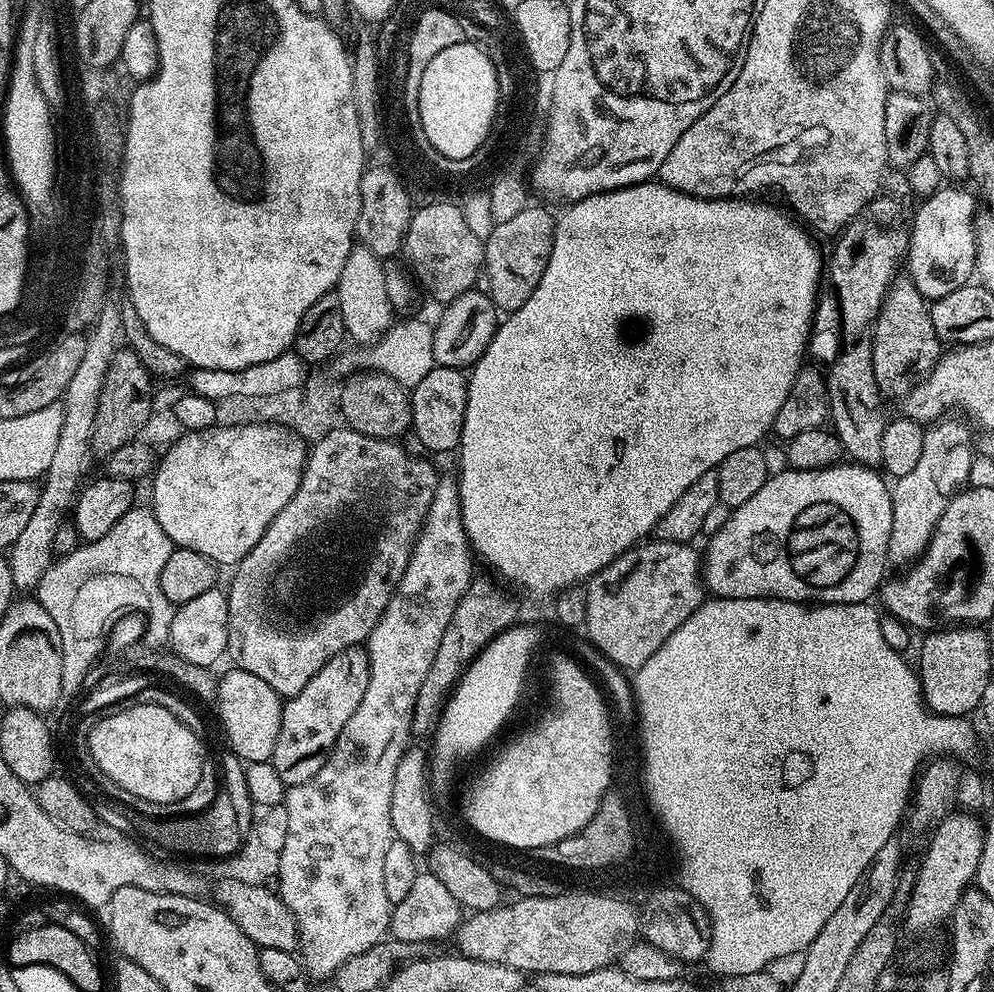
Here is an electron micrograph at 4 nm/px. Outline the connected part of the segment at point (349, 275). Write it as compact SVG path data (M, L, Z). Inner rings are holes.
M353 246L334 289L338 302L342 302L345 333L365 346L379 340L394 323L394 311L386 294L385 269L381 257L373 254L369 248Z

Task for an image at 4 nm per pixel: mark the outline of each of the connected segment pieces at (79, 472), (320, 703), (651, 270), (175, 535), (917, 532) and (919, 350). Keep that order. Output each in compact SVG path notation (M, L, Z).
M116 302L105 303L95 324L90 329L87 337L88 345L86 354L82 358L82 366L70 378L70 386L65 390L62 397L64 409L64 421L62 422L62 434L58 438L58 447L54 450L54 458L46 473L46 479L40 488L40 507L26 522L26 530L18 534L12 547L7 549L6 559L12 575L12 586L17 593L31 593L42 582L46 570L54 563L54 534L58 523L56 516L64 507L73 503L78 489L85 483L84 471L87 470L90 460L94 458L92 451L92 431L94 430L94 418L96 407L100 401L100 391L104 385L104 376L108 373L108 367L113 356L118 351L121 343L120 330L120 305Z
M360 646L347 648L334 654L334 658L330 658L330 662L326 662L326 666L322 666L296 696L283 701L282 726L270 762L285 786L308 782L322 770L328 761L328 753L342 734L342 726L350 722L350 714L358 710L362 694L366 694L366 682L370 682L367 651Z
M645 182L631 184L628 188L614 188L611 192L599 192L581 200L573 200L567 205L564 213L556 216L554 230L554 246L550 250L550 258L546 262L546 270L542 270L542 279L538 286L534 286L534 294L518 306L518 310L507 313L497 323L496 333L490 338L486 350L477 358L467 373L468 397L466 398L466 414L462 422L462 438L458 449L460 456L460 472L458 483L460 486L460 509L462 510L462 526L468 535L469 545L477 557L480 556L501 576L512 584L521 584L528 592L537 592L544 596L563 592L566 588L575 588L583 585L598 570L610 566L614 558L636 547L645 538L651 537L656 531L656 523L702 478L702 474L711 472L720 467L720 463L734 450L754 448L761 443L764 435L772 432L774 418L778 418L778 410L782 402L786 402L786 394L794 386L796 376L806 360L806 349L810 344L812 318L816 314L816 302L822 287L822 273L826 267L825 261L820 260L820 248L815 244L813 233L799 219L793 218L783 207L775 208L772 204L763 204L760 198L733 198L731 200L703 200L685 192L679 192L659 182Z
M282 424L213 426L197 432L185 431L174 443L165 447L159 457L156 470L150 477L150 485L152 484L150 507L158 518L158 523L162 526L162 530L166 530L166 534L172 539L175 547L185 548L186 550L198 550L198 554L210 558L212 563L217 566L223 566L223 564L235 566L255 546L258 538L262 538L262 534L266 534L266 530L270 526L270 522L274 522L278 510L282 510L282 506L286 506L286 502L290 502L290 498L294 498L294 490L298 490L298 482L302 482L304 464L308 461L308 450L309 445L306 441L297 432L291 432L290 429L285 428Z
M941 418L925 427L922 454L914 470L895 478L891 485L892 521L888 559L893 565L908 566L924 555L924 549L932 541L938 526L938 518L942 518L949 500L968 484L970 466L974 459L973 429L963 419L952 419Z
M906 274L897 275L872 325L872 365L875 380L885 397L902 398L914 383L908 376L927 375L942 355L942 341L930 320L929 307L912 280Z

